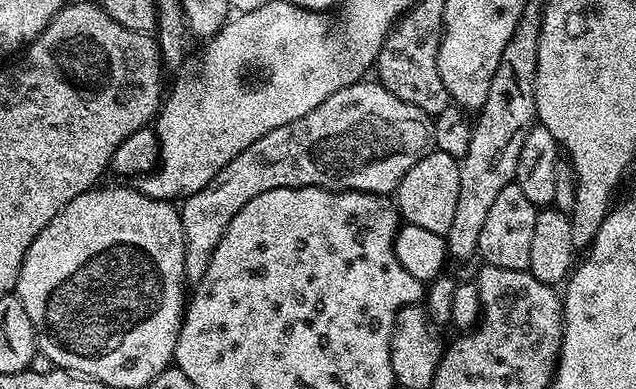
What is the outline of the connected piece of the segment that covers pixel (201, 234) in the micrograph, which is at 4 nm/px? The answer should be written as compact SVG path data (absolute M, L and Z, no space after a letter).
M362 80L339 88L335 96L327 96L307 116L299 116L299 120L291 120L291 124L259 136L251 148L243 148L231 164L217 173L207 188L180 203L186 283L203 280L211 256L219 240L223 240L223 232L227 232L227 224L235 220L235 212L247 200L255 200L255 196L263 196L271 188L292 186L321 186L325 190L358 190L389 196L403 176L434 146L431 115L415 108L415 104L407 104L407 100L399 100L380 82Z

